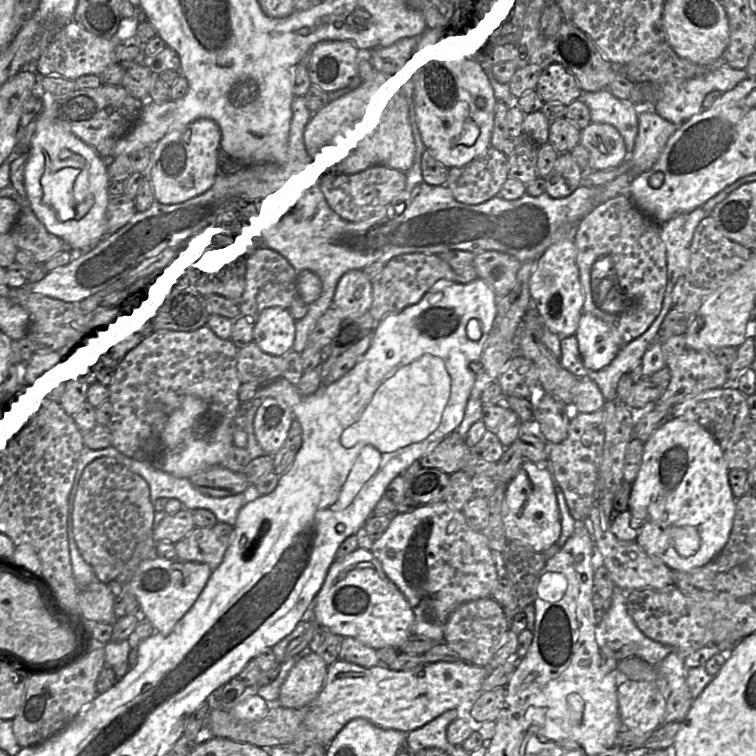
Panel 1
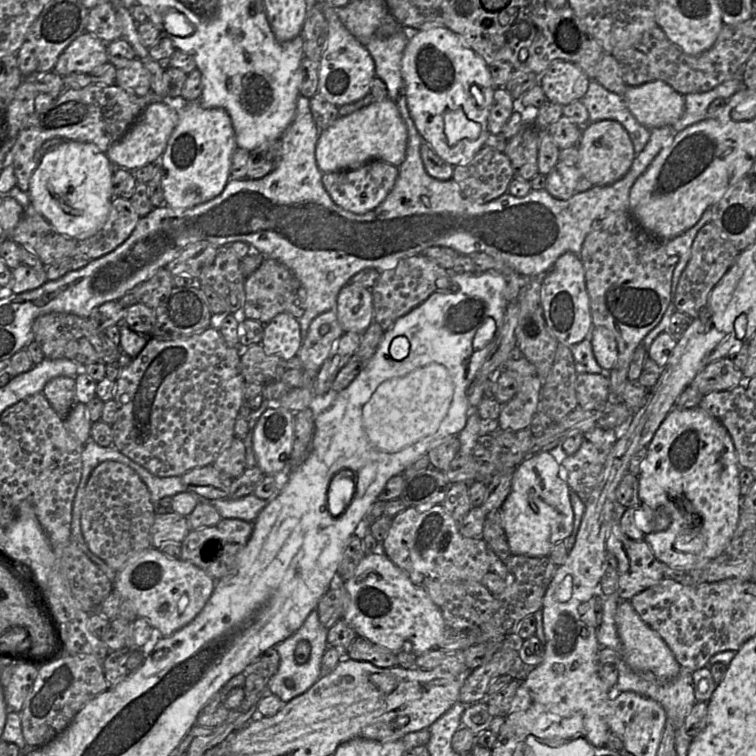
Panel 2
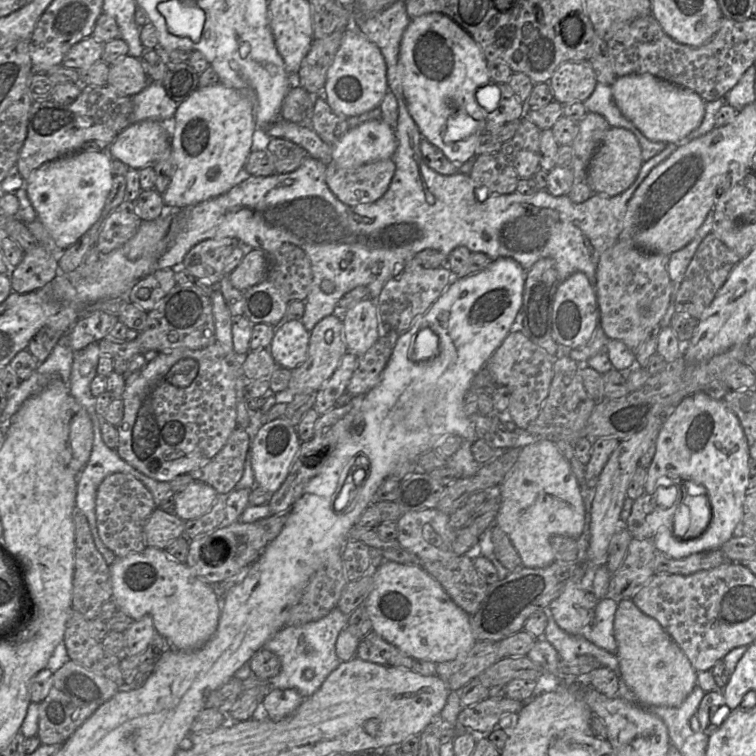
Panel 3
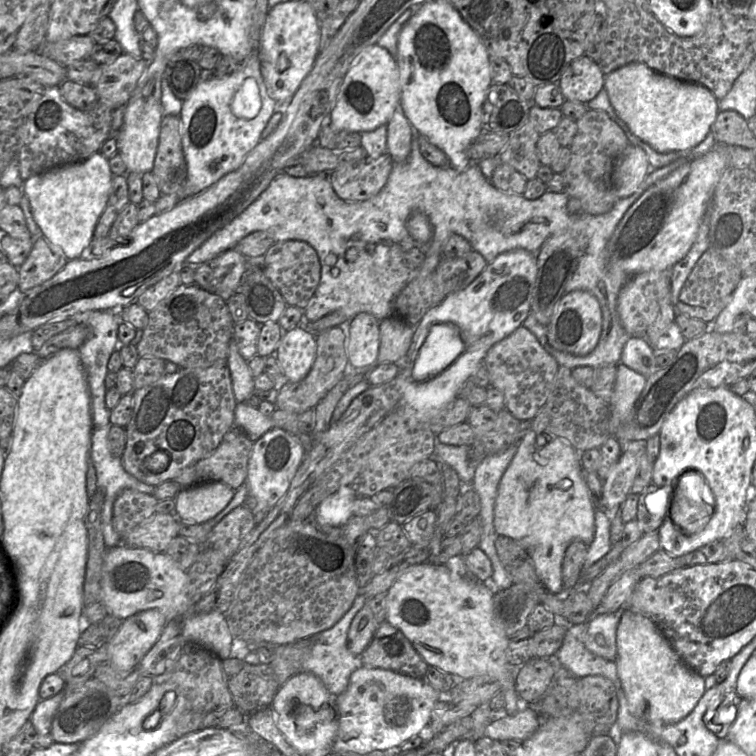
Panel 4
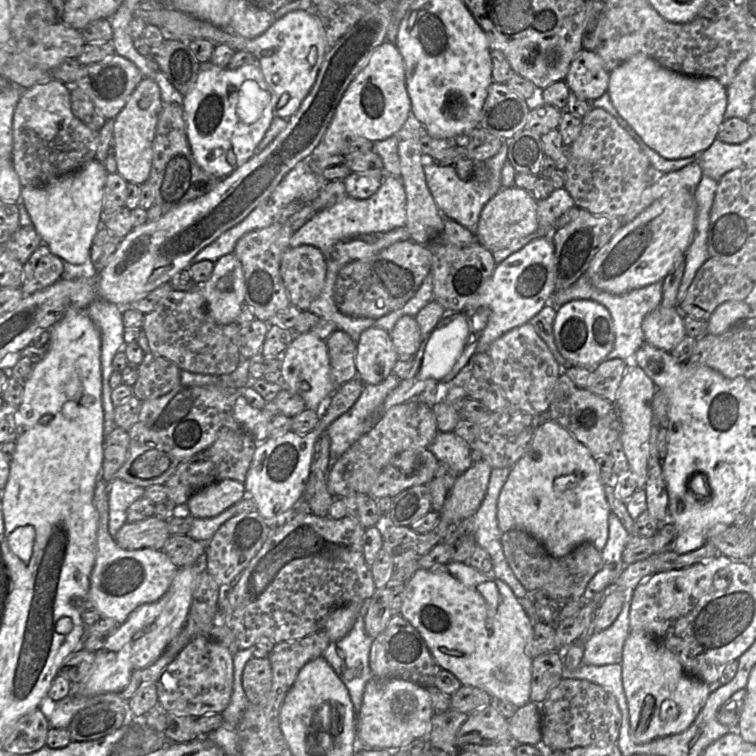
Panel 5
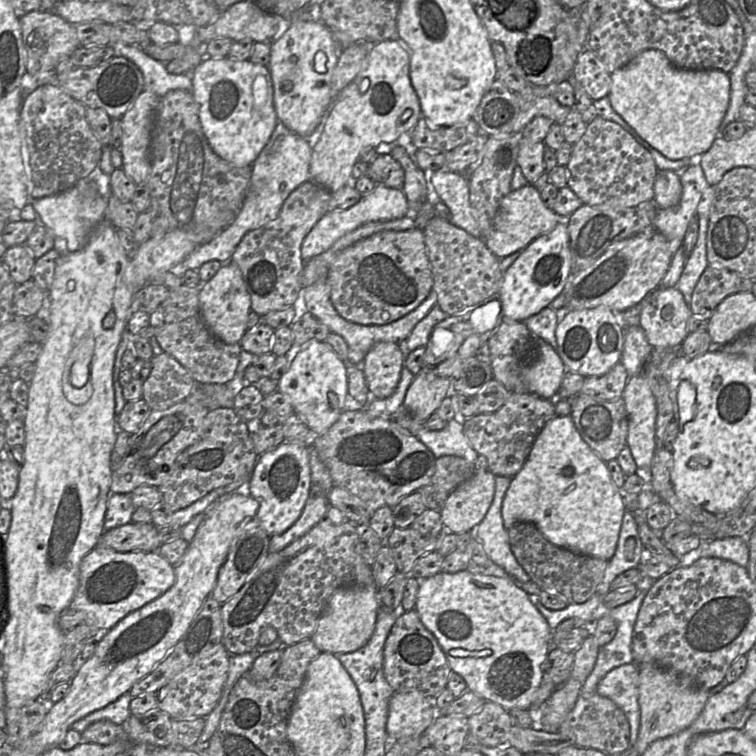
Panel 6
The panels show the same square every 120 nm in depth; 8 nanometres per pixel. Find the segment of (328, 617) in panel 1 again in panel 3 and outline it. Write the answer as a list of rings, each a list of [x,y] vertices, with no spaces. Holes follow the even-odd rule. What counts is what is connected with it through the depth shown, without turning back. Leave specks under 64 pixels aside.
[[[385,560],[374,569],[373,580],[373,588],[364,602],[372,622],[372,631],[406,655],[434,663],[445,662],[469,651],[477,642],[472,632],[470,616],[452,601],[441,584],[424,569]]]

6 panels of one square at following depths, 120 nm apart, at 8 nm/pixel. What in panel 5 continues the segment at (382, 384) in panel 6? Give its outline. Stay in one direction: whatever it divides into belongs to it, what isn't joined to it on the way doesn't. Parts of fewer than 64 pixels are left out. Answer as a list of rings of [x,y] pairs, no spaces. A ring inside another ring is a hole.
[[[370,327],[356,342],[355,365],[358,377],[365,385],[377,385],[392,374],[398,355],[389,332]]]

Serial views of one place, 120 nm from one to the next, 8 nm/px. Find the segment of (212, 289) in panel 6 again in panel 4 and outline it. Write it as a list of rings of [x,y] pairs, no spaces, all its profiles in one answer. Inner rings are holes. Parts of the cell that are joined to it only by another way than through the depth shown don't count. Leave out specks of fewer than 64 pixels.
[[[232,249],[208,262],[213,269],[213,293],[227,301],[237,293],[243,276],[248,270],[248,259]]]

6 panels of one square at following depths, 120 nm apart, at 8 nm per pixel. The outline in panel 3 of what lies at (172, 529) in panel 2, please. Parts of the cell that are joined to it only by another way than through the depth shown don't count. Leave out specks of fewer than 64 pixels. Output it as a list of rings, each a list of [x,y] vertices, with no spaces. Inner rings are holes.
[[[156,508],[144,526],[147,547],[165,550],[174,540],[184,536],[185,521],[176,514]]]

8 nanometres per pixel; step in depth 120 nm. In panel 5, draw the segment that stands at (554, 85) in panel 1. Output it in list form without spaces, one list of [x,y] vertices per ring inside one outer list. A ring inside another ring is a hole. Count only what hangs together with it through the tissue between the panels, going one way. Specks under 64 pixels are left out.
[[[582,49],[571,61],[564,82],[578,98],[591,102],[607,91],[608,79],[602,59],[594,51]]]

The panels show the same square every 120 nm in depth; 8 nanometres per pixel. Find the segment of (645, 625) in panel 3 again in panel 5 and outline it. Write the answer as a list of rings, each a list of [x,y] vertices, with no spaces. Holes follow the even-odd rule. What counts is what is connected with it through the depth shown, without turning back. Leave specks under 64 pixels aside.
[[[644,631],[629,632],[621,667],[629,708],[630,736],[636,744],[684,732],[694,722],[710,694],[708,683],[689,675],[673,652]]]

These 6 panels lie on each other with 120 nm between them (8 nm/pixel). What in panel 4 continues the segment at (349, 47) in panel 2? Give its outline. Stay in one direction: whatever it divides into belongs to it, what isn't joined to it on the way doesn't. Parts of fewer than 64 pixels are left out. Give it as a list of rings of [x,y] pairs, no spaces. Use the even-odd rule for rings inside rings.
[[[375,44],[367,48],[346,73],[330,113],[331,126],[358,133],[373,131],[387,125],[398,106],[401,106],[401,92],[396,57]]]

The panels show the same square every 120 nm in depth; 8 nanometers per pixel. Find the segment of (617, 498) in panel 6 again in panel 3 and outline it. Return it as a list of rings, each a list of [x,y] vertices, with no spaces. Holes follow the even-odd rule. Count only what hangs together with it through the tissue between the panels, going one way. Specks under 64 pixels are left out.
[[[541,439],[521,448],[519,458],[500,485],[496,525],[510,538],[523,565],[545,567],[555,559],[552,538],[578,538],[585,527],[586,509],[580,486],[570,464],[556,444]]]

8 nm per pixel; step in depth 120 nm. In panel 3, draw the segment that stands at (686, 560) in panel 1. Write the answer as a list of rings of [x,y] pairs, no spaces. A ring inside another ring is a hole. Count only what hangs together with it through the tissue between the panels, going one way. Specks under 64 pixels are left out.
[[[696,392],[684,398],[673,410],[671,415],[663,424],[656,439],[656,453],[647,468],[647,480],[645,493],[657,494],[663,498],[663,492],[669,492],[670,487],[679,490],[687,490],[689,485],[692,488],[704,489],[711,508],[711,520],[707,529],[698,537],[685,539],[677,537],[674,533],[674,523],[664,522],[653,537],[658,551],[673,559],[681,559],[695,553],[720,549],[741,526],[743,516],[743,504],[749,486],[749,447],[747,438],[737,416],[724,404],[722,400],[714,400],[704,392]]]

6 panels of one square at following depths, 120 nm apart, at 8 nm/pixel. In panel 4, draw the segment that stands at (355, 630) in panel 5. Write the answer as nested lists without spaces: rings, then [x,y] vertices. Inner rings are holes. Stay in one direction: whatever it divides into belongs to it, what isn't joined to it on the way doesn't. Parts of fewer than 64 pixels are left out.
[[[359,594],[351,608],[345,613],[340,621],[328,630],[317,633],[310,638],[302,639],[309,642],[308,657],[302,663],[302,671],[317,676],[325,687],[333,694],[342,694],[349,685],[351,674],[363,666],[360,656],[350,652],[347,645],[348,629],[356,613],[366,603],[365,596]]]

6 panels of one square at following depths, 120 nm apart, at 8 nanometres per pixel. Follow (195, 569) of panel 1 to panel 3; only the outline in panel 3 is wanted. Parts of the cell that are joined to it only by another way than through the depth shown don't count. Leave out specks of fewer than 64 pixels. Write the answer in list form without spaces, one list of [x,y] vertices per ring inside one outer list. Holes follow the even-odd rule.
[[[146,547],[139,553],[117,558],[111,568],[112,598],[119,609],[133,621],[150,616],[155,631],[165,637],[176,650],[194,650],[204,645],[215,633],[221,612],[221,601],[214,586],[196,576],[186,563],[170,558],[165,550]]]

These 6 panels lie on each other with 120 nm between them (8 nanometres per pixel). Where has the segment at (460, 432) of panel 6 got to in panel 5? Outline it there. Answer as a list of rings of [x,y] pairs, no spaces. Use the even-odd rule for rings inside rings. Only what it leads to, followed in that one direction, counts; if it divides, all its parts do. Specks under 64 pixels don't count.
[[[453,431],[439,432],[428,449],[436,456],[439,463],[447,464],[462,474],[472,465],[471,448],[465,440]]]

